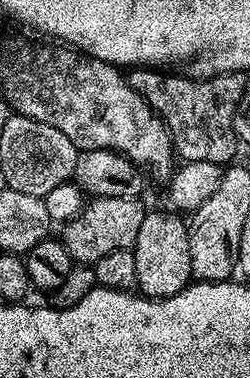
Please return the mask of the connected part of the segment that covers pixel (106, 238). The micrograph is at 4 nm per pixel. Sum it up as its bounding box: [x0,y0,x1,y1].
[60,197,148,266]

